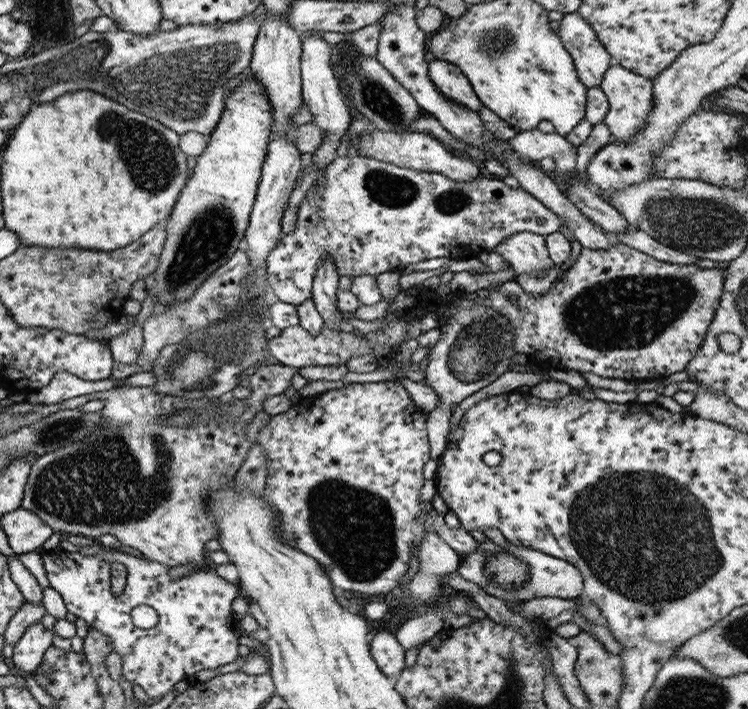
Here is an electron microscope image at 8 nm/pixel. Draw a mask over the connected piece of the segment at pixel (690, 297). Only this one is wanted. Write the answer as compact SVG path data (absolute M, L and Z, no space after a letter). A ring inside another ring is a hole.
M615 242L611 248L603 250L581 248L573 264L562 272L561 277L552 283L543 296L537 298L525 294L512 278L490 290L474 293L450 291L443 298L435 290L417 287L416 306L419 315L421 311L433 312L441 323L447 319L445 316L454 314L450 304L455 298L460 308L490 308L493 312L500 312L509 321L515 352L531 356L534 354L541 364L551 360L551 364L561 370L566 368L577 373L593 372L603 378L622 378L638 383L640 380L662 380L673 372L681 372L695 356L721 297L724 283L722 273L718 268L661 262ZM511 296L515 296L514 302L509 301Z

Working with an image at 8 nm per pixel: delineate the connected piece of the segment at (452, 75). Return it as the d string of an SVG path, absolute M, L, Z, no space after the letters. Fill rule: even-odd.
M439 59L428 62L427 78L446 99L467 107L473 112L477 112L482 107L480 100L469 86L467 78L450 62Z

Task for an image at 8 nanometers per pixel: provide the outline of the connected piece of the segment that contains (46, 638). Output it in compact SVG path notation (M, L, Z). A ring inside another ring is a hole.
M37 622L25 629L25 633L12 649L14 666L23 672L33 674L43 658L44 652L52 645L53 632L46 630Z

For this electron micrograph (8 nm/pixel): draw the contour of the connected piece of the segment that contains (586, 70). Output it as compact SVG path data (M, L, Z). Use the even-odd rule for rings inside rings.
M576 13L565 14L559 20L557 37L572 58L578 80L586 89L599 86L612 60L593 30Z

